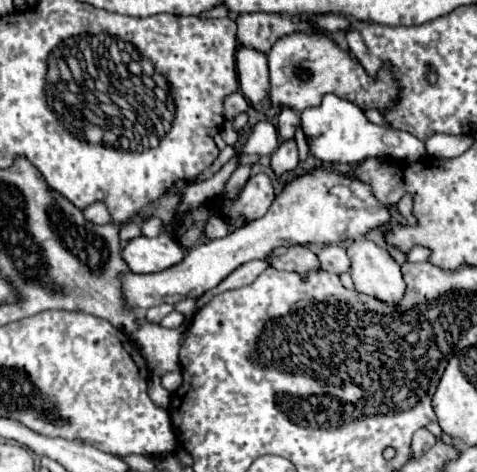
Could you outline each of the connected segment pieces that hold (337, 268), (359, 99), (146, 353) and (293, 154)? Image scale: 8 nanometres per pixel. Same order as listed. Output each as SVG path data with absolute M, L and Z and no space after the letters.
M326 245L318 251L318 261L324 271L334 271L336 275L350 271L350 259L346 255L346 249L340 245Z
M298 31L284 35L268 53L268 63L272 103L294 107L294 111L318 107L326 93L334 93L342 99L352 101L360 109L378 109L380 113L386 113L396 105L400 95L400 87L394 81L390 63L384 63L376 77L370 77L364 67L356 59L352 59L346 47L322 33L316 35L312 31Z
M146 317L136 319L136 331L130 335L134 345L140 349L148 367L156 375L180 369L178 351L182 347L186 325L180 329L164 329L158 323L146 321Z
M294 139L282 141L282 143L278 145L278 149L272 153L270 167L274 169L276 175L282 175L282 173L286 173L286 171L292 171L296 165L298 165L296 141L294 141Z

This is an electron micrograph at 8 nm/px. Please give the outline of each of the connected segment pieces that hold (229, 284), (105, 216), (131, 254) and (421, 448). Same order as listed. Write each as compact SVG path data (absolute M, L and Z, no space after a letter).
M258 259L258 261L250 261L250 263L244 263L240 265L238 269L234 269L218 287L210 289L208 293L204 293L200 299L198 299L198 309L202 309L214 295L218 293L224 293L228 289L238 289L238 287L244 287L248 283L252 283L264 269L268 267L268 263L264 259Z
M100 201L88 205L88 207L84 209L84 215L86 215L86 219L90 219L90 221L96 223L96 225L106 225L106 223L112 221L112 217L110 217L106 205L100 203Z
M140 235L130 239L120 255L130 271L150 273L150 271L164 271L166 267L180 263L182 255L186 253L180 247L180 243L170 235L158 235L152 239Z
M418 429L412 437L412 455L424 455L434 443L436 437L428 429Z

